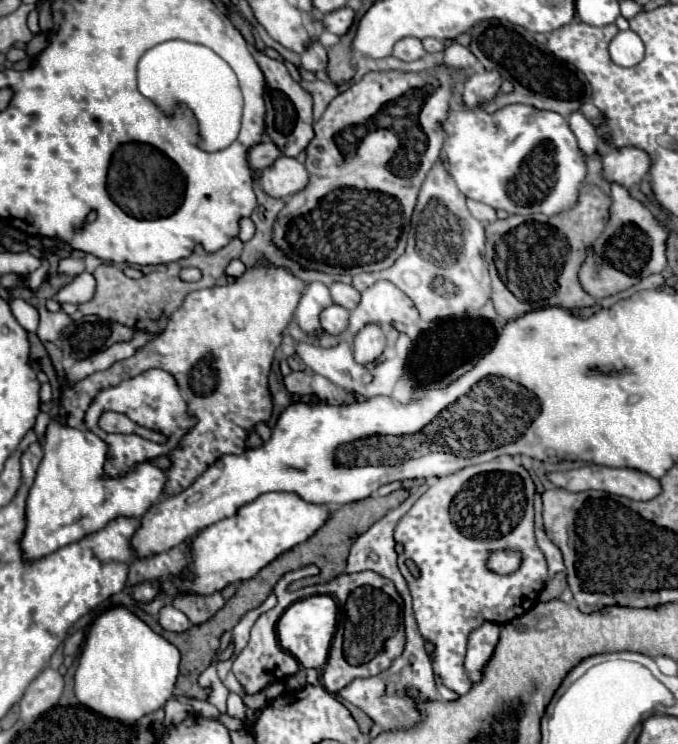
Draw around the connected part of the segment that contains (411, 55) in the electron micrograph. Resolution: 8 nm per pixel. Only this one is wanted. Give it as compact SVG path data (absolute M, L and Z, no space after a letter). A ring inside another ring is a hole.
M406 37L406 39L402 39L402 41L398 41L398 43L394 45L394 53L392 53L392 55L394 55L396 59L400 59L400 61L416 61L416 59L424 57L426 51L424 51L420 39Z

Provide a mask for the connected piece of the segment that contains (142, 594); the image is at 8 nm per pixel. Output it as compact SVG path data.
M142 583L142 585L132 587L132 597L136 601L148 603L148 601L152 601L156 597L156 593L158 593L158 585L156 583Z

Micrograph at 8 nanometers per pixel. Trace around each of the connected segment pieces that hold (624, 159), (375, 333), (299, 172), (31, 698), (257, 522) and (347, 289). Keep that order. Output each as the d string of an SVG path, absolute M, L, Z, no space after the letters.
M612 147L606 155L602 155L602 161L604 177L624 187L638 185L650 171L650 155L638 147Z
M366 325L356 337L354 337L354 359L362 365L372 363L380 357L380 353L386 347L384 331L378 325Z
M282 155L262 171L260 185L270 197L284 199L302 191L308 185L308 173L302 163Z
M46 667L30 683L22 701L18 703L22 719L36 719L42 713L46 713L48 709L52 709L58 703L62 689L64 689L64 677L56 669Z
M264 493L252 503L238 509L236 515L222 519L194 539L192 551L194 561L190 563L192 581L180 583L176 587L178 593L192 591L200 595L208 595L224 589L228 583L244 581L254 577L262 567L274 561L280 553L292 549L294 545L312 537L330 517L328 505L314 505L302 501L296 493Z
M334 283L330 287L330 293L332 293L332 301L336 305L342 305L344 309L354 309L360 301L360 293L352 287L352 285L344 285L344 283Z

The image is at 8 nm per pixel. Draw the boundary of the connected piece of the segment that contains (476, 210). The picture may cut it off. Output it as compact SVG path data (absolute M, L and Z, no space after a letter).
M468 199L468 209L470 209L470 213L472 213L478 221L482 221L482 223L492 223L492 221L498 219L498 217L496 217L496 211L494 211L492 207L480 203L480 201Z

